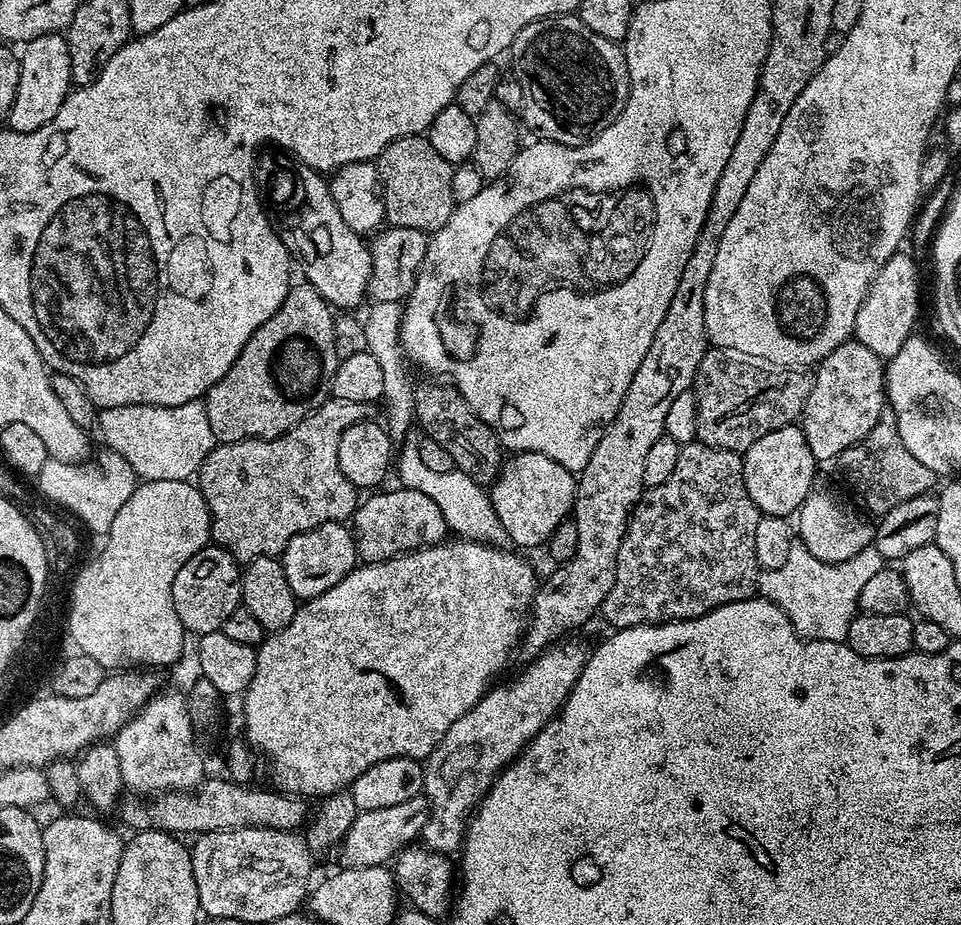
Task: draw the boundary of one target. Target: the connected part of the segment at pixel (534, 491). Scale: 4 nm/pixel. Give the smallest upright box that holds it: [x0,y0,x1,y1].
[490,452,576,549]

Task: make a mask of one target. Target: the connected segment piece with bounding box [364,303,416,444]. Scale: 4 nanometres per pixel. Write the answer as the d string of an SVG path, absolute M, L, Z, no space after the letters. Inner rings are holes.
M373 303L371 310L364 320L366 330L366 344L368 352L374 355L378 366L382 371L383 394L382 402L386 404L386 418L384 425L393 443L400 444L406 436L406 432L415 425L416 398L415 383L410 380L409 365L400 347L400 326L403 316L403 307L400 304ZM390 312L390 316L388 316ZM405 364L405 365L404 365ZM408 367L408 368L407 368Z

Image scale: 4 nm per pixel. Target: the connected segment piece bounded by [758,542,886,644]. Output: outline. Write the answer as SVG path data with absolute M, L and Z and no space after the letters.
M796 542L793 543L790 554L786 557L786 562L782 566L778 566L778 570L759 573L758 592L763 599L774 602L780 607L782 614L786 614L786 618L794 626L797 634L803 636L805 640L825 640L826 642L843 644L848 639L850 622L858 614L860 595L866 586L866 581L873 574L878 574L878 570L882 570L884 567L886 567L886 562L874 546L854 554L854 558L846 558L846 562L831 564L814 558L814 554L810 554L810 550L806 550L804 544Z

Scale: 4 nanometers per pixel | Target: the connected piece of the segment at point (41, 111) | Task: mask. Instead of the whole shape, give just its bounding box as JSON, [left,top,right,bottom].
[6,32,73,132]

